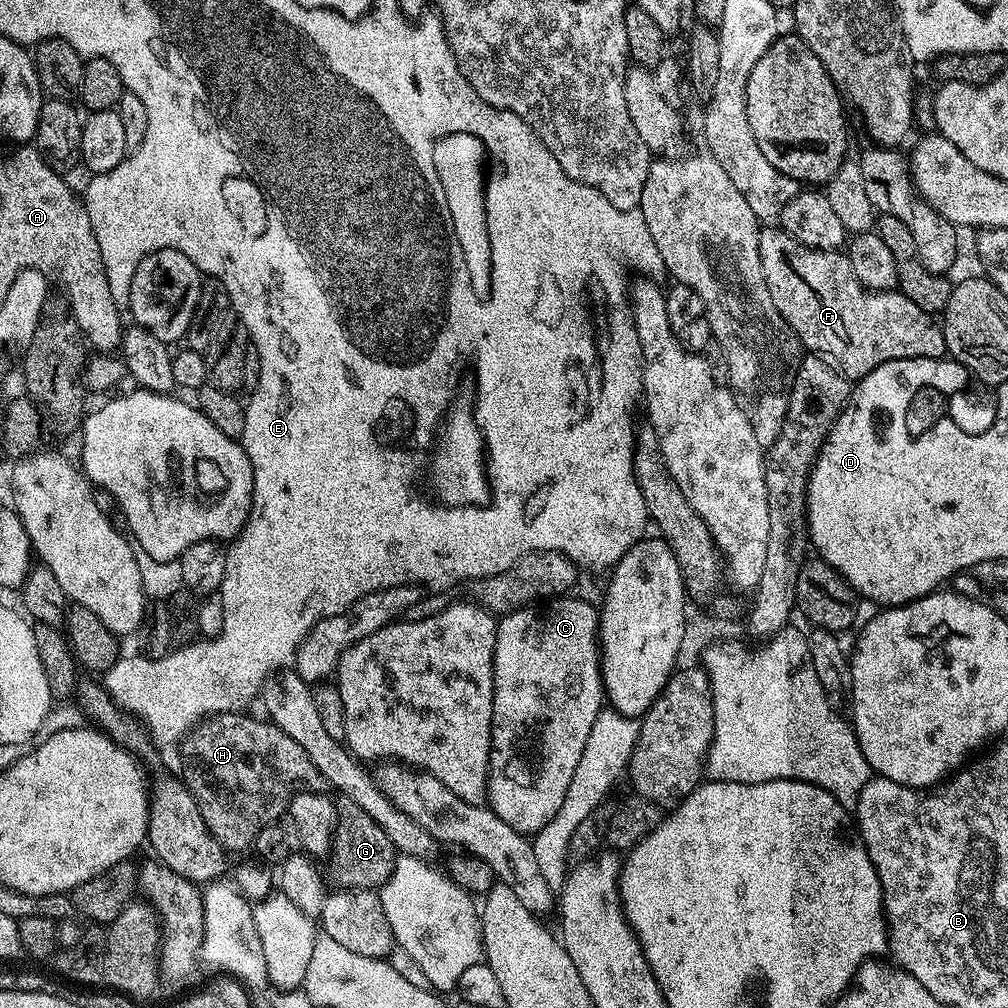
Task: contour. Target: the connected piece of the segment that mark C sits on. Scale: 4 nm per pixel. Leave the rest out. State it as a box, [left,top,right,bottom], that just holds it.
[486,594,606,834]

